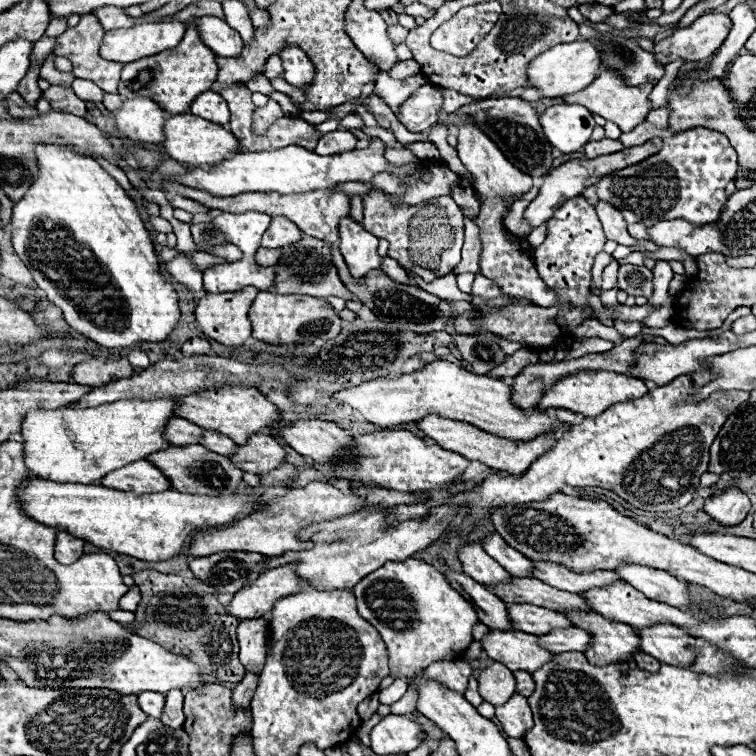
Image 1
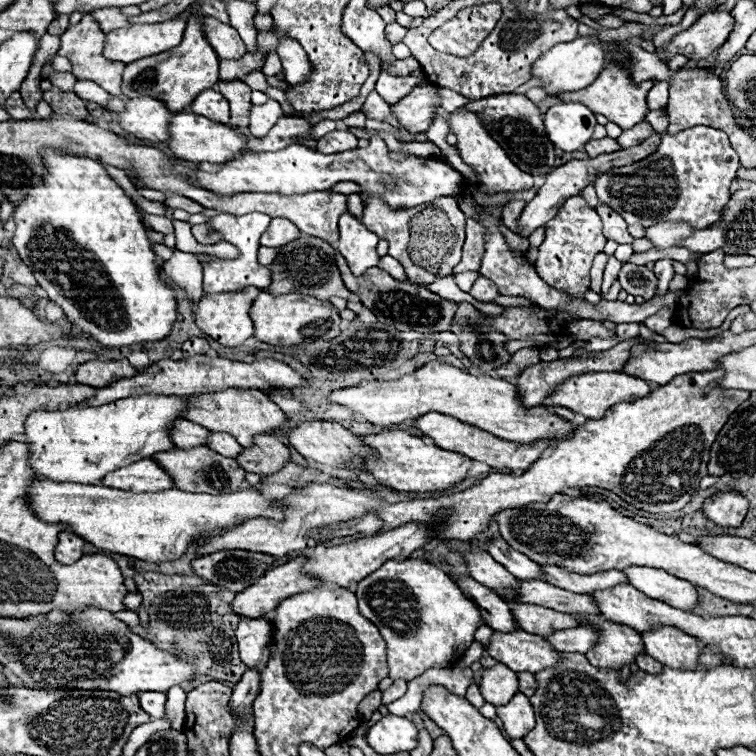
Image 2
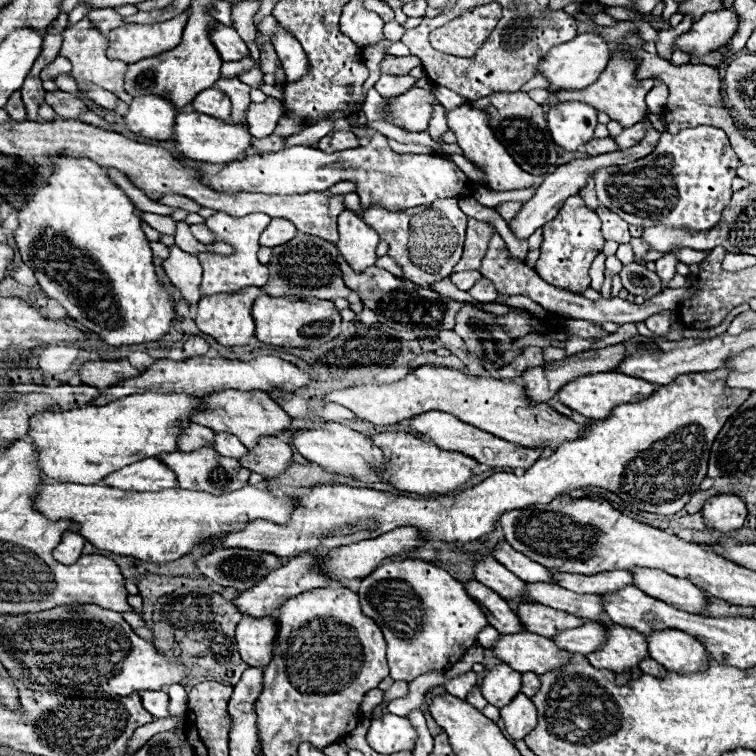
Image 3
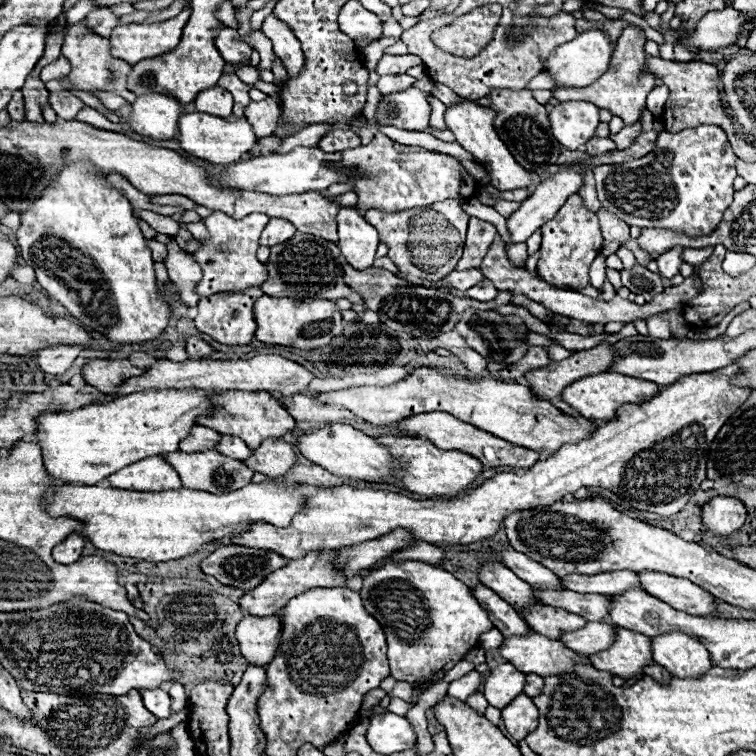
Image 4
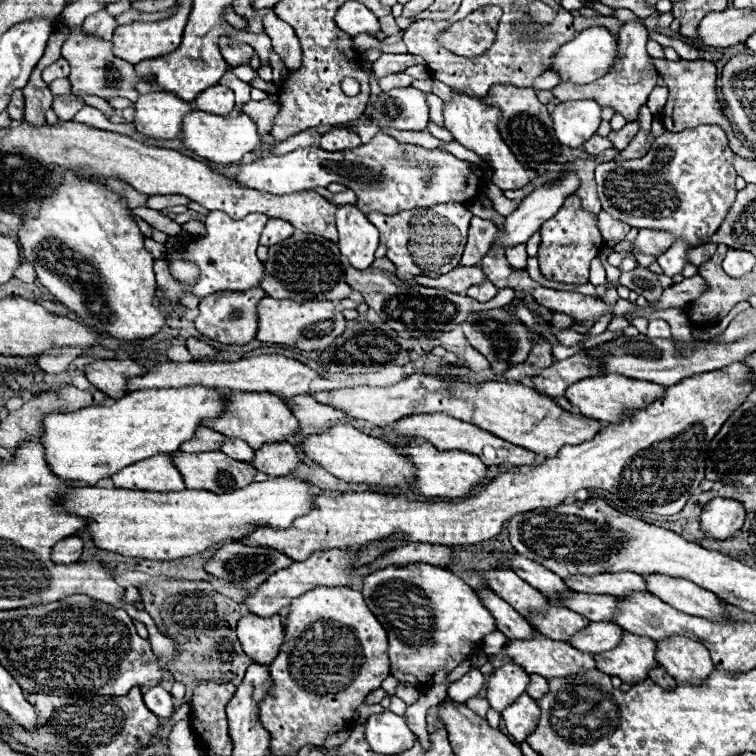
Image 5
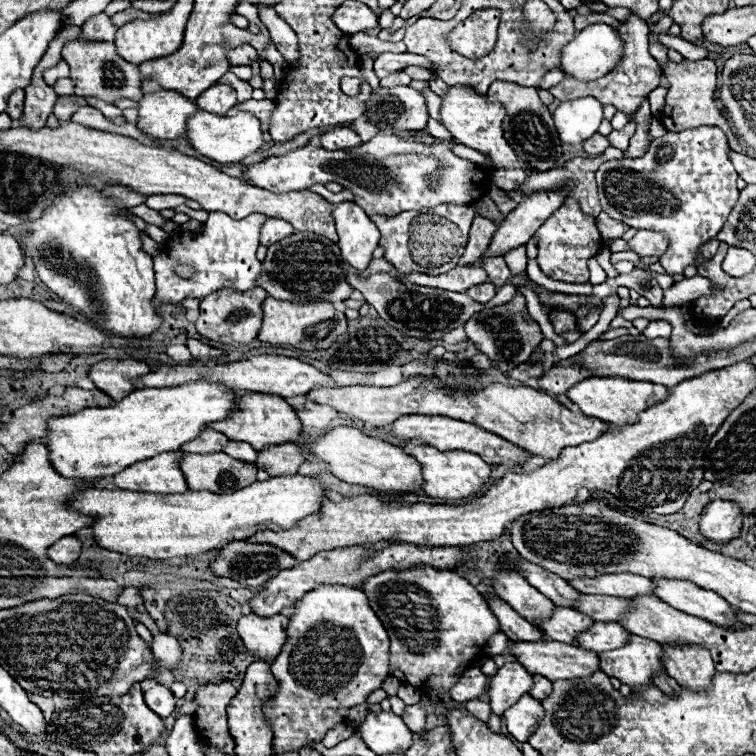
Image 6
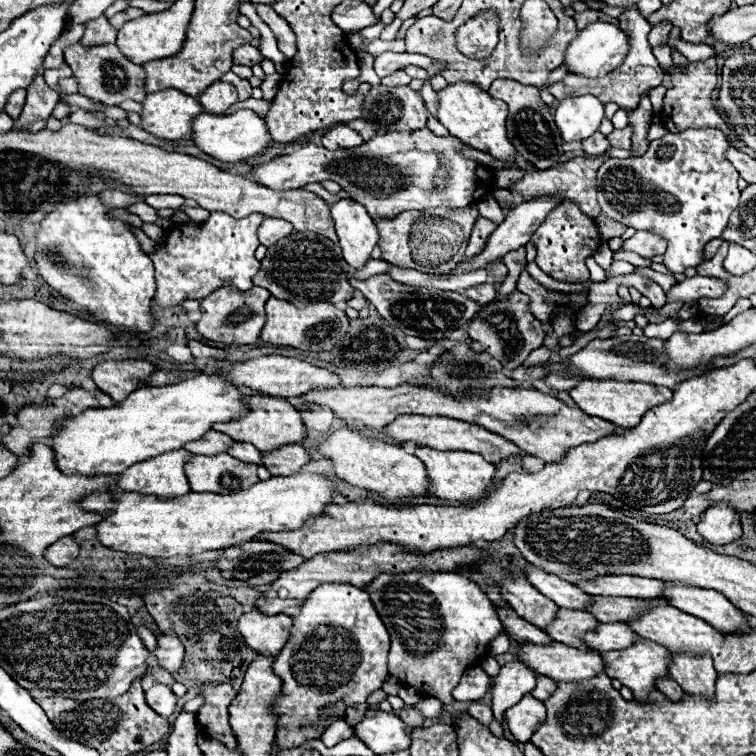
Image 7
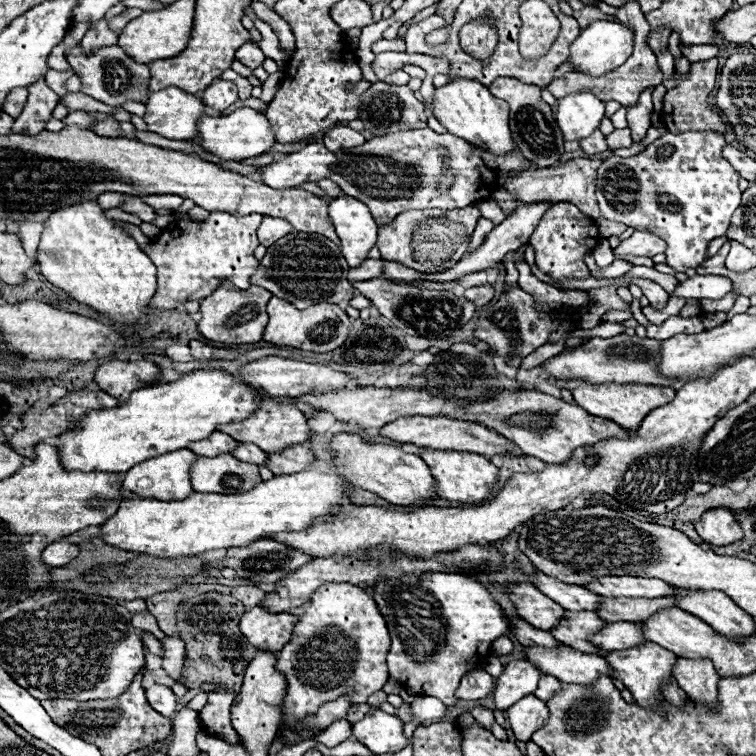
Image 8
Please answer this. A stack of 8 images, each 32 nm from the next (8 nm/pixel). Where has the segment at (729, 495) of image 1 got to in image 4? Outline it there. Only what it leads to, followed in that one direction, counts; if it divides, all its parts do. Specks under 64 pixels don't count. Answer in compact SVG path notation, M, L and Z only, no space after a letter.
M716 496L702 506L702 524L706 532L712 532L720 538L730 536L740 530L746 520L746 508L738 498Z

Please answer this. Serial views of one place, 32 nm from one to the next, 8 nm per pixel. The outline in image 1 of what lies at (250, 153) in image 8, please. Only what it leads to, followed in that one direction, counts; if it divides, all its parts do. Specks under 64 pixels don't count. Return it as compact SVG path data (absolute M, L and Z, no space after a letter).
M190 112L176 114L176 116L168 118L166 126L164 126L164 132L166 132L164 150L170 158L174 158L178 162L186 162L186 164L194 164L194 166L220 164L220 162L232 158L236 152L240 152L240 142L230 130L226 130L220 124L206 122L204 118L194 116Z

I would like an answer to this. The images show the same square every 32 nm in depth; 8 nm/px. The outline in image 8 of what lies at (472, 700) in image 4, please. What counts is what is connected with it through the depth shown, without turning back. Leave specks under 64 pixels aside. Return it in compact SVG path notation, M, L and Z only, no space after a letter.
M476 706L476 708L472 708L472 714L474 714L474 718L476 718L476 722L478 722L480 726L492 728L492 722L494 722L492 710L488 710L488 708L484 708L484 706Z

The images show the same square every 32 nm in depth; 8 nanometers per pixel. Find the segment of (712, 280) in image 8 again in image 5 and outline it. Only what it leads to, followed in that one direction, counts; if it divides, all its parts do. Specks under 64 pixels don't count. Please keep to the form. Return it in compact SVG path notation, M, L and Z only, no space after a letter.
M698 274L692 276L692 278L684 278L682 282L670 286L664 290L662 298L658 300L658 304L650 304L652 308L658 308L658 310L666 310L666 308L682 308L686 306L688 302L696 300L700 294L706 292L706 280L700 278Z

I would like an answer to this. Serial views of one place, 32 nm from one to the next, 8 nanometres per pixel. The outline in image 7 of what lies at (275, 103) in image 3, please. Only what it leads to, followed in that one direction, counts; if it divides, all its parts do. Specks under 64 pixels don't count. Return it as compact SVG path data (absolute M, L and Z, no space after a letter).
M248 98L248 100L244 100L244 102L232 104L232 106L226 110L226 114L236 112L238 108L250 108L250 110L254 110L256 114L260 114L260 116L264 118L264 116L268 114L268 110L270 110L270 102L266 102L266 100L256 100L256 98Z

